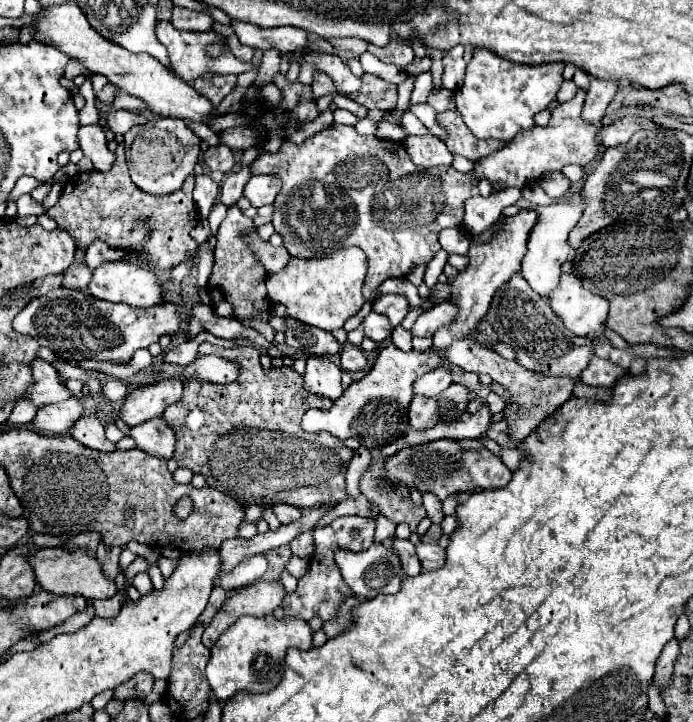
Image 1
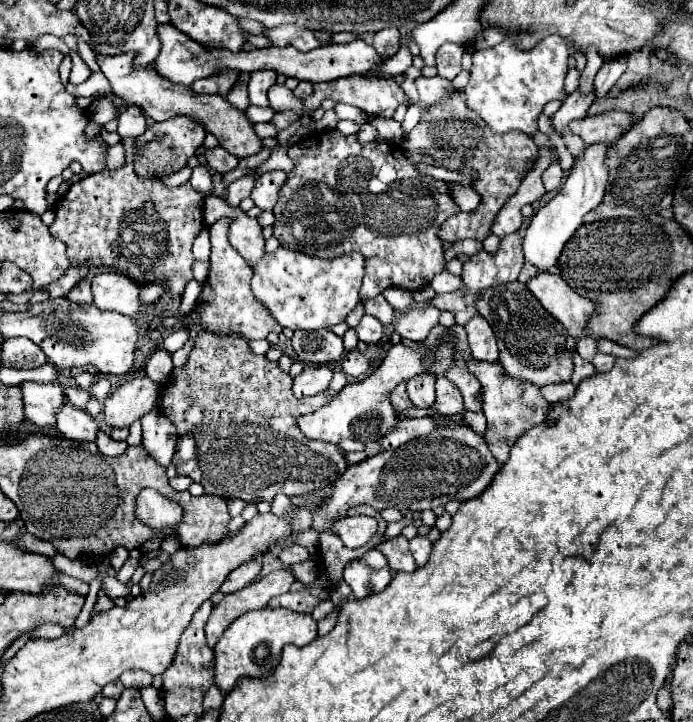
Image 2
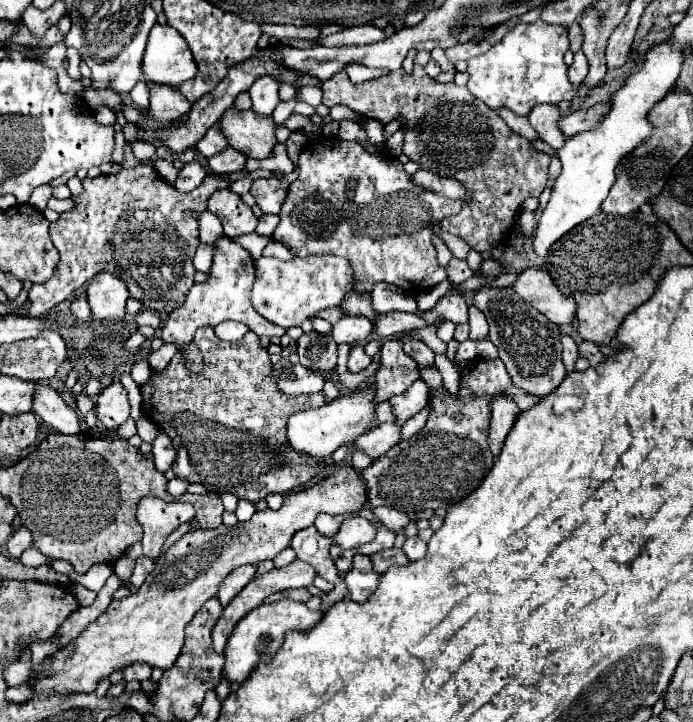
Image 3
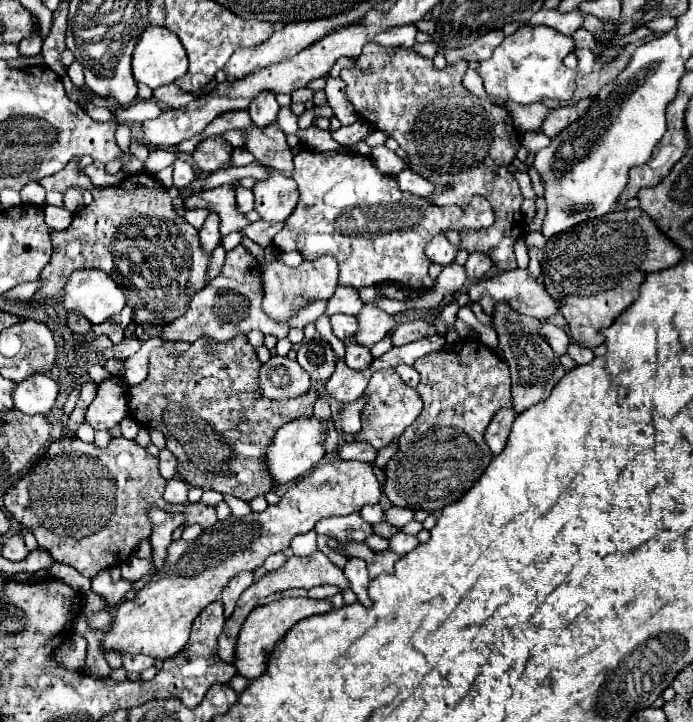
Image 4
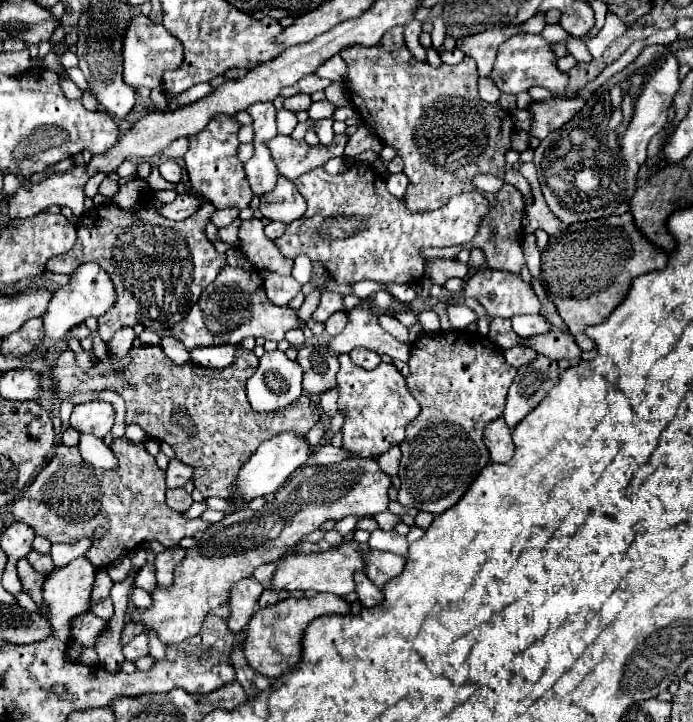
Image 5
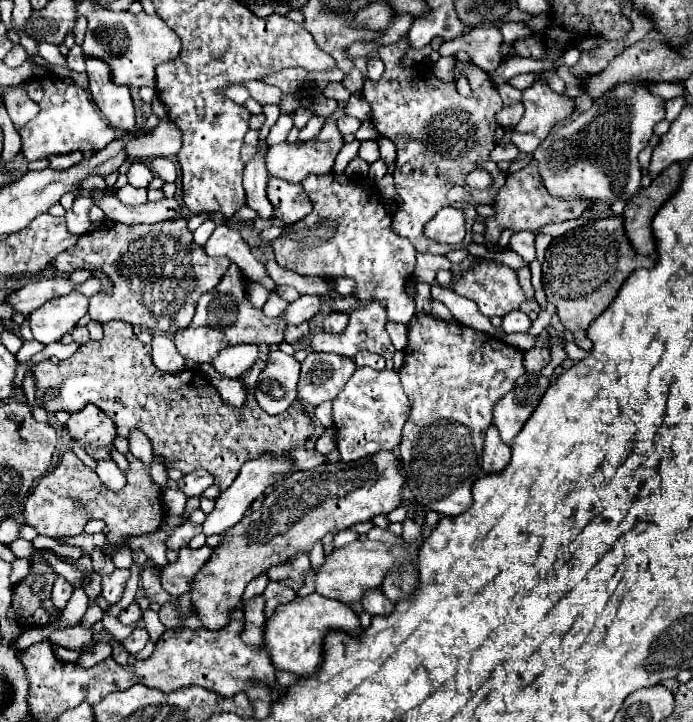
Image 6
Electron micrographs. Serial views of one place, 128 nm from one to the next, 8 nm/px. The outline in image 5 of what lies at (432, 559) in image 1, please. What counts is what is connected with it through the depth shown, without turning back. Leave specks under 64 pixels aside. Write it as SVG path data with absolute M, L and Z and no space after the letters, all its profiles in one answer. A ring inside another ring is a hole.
M380 528L370 534L368 546L374 550L388 550L388 552L402 554L402 556L408 554L408 542L404 536L398 536L396 532L386 532Z

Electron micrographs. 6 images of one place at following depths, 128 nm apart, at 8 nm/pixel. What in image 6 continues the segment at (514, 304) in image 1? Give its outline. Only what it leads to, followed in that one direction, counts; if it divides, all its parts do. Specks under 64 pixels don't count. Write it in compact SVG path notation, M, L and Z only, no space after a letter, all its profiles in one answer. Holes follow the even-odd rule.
M526 374L520 376L516 388L512 388L506 396L502 396L494 404L494 426L500 432L500 438L506 446L510 446L516 434L522 430L534 408L538 406L540 398L544 396L550 380L540 374Z

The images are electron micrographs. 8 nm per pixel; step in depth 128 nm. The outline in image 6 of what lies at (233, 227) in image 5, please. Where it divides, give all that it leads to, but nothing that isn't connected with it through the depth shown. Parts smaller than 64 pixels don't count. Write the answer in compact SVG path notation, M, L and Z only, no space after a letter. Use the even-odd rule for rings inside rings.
M226 224L217 226L203 248L209 256L226 256L229 258L240 268L240 272L248 280L260 282L268 290L276 288L276 284L268 276L264 264L260 260L256 260L250 251L250 246L242 240L238 230Z

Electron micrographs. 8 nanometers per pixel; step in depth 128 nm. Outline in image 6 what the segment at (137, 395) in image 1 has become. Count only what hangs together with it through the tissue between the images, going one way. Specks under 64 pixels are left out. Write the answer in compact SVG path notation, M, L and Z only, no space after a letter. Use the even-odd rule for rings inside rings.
M86 404L80 412L70 414L66 428L70 438L78 442L90 458L112 460L112 452L116 450L116 428L100 408Z

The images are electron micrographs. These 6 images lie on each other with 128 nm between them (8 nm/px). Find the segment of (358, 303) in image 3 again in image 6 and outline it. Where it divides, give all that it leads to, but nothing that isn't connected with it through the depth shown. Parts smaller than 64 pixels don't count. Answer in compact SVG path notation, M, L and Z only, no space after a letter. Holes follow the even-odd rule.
M300 296L298 300L290 302L288 308L280 314L286 324L302 324L314 320L314 316L320 312L322 300L318 296Z

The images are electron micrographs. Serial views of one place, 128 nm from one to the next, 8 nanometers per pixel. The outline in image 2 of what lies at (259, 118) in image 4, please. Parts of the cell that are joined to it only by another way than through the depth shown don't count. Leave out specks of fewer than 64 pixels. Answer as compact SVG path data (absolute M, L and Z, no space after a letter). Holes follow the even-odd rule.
M258 70L250 74L248 94L254 106L268 106L268 90L276 84L276 76L278 74L272 70Z

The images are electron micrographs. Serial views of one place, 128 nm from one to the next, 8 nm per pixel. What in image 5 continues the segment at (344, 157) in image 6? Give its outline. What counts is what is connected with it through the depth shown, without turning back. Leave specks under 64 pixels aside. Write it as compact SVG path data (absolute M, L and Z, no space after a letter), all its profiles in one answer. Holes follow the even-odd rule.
M360 126L358 132L354 132L354 134L348 138L344 156L354 158L356 154L360 154L360 152L366 150L366 148L370 148L370 150L374 150L374 152L380 152L380 150L382 150L380 144L382 144L380 138L378 138L368 126Z

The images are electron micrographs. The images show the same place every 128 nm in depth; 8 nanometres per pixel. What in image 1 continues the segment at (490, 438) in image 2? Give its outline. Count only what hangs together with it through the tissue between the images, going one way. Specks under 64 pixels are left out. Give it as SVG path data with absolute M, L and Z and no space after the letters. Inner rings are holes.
M472 338L458 340L452 344L444 356L466 372L474 374L488 374L492 382L500 384L506 390L506 406L502 410L502 418L508 422L508 436L510 438L526 438L530 432L534 432L542 420L546 420L554 410L558 410L570 396L572 396L572 384L578 382L578 378L566 380L566 378L552 378L552 376L540 376L536 372L528 372L526 368L520 368L520 364L504 360L496 352L488 350L486 346L476 344ZM506 446L500 448L500 460L502 460L510 470L516 470L516 468L518 468L520 458L522 458L522 454L520 454L516 448L506 448Z

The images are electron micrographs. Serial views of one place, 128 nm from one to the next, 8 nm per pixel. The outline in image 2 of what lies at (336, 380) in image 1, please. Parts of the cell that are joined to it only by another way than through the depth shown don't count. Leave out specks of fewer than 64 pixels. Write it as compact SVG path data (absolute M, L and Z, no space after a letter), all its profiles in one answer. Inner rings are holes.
M304 366L302 374L294 378L292 382L292 392L302 398L302 396L314 396L322 390L328 390L328 384L332 380L332 370L326 366Z

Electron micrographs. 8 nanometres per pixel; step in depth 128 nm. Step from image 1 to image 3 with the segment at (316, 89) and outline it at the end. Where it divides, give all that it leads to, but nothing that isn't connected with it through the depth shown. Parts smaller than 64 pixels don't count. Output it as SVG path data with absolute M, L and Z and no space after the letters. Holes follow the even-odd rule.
M414 64L412 74L408 74L404 68L398 68L390 74L384 74L380 78L352 84L346 72L338 72L332 76L332 80L326 80L322 84L322 104L328 108L332 106L348 106L354 112L358 112L362 118L374 118L382 124L388 124L392 120L402 120L404 128L404 154L422 164L424 170L430 170L440 176L448 176L458 180L466 192L468 192L468 202L462 202L462 216L470 216L470 232L468 232L468 242L472 250L476 252L492 252L494 246L506 244L506 238L510 230L516 224L516 218L520 214L522 202L530 196L540 196L542 190L546 188L548 182L548 164L550 156L548 154L536 154L534 148L530 146L530 140L518 136L512 132L506 122L484 102L476 100L468 88L458 88L454 82L448 84L438 84L432 80L426 70L418 64Z

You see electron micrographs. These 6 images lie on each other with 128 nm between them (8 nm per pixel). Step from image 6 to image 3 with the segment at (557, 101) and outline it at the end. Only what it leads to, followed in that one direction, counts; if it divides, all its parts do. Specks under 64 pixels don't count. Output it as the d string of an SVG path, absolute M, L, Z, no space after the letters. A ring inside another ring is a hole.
M594 104L588 110L568 112L566 116L560 118L558 126L560 126L562 134L574 136L576 132L584 132L584 130L592 128L596 122L600 122L600 116L604 116L606 110L608 110L608 104Z

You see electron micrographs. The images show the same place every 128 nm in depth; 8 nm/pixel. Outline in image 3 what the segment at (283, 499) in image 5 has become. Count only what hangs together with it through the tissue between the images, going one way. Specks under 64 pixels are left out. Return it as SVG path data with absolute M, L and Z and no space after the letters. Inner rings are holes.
M344 464L318 484L306 490L292 490L284 494L284 504L280 510L266 508L256 512L250 520L238 522L234 526L222 524L208 530L190 530L156 560L156 568L152 574L148 574L136 594L114 600L104 616L92 622L66 648L52 654L52 664L40 664L34 668L34 674L38 674L34 690L94 692L102 678L136 660L148 662L150 666L158 666L162 670L170 668L184 646L186 624L206 600L216 596L220 582L234 568L272 560L278 552L290 546L294 532L312 526L318 514L352 514L364 508L366 502L366 482L360 478L360 472L356 472L350 464Z

